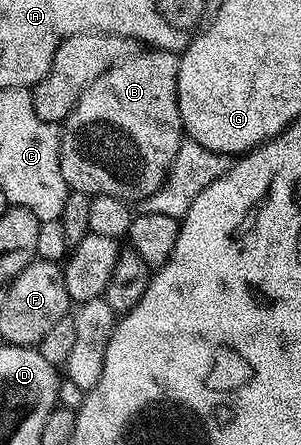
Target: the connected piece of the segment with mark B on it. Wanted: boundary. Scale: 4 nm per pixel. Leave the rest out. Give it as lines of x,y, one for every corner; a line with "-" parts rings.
149,48
144,52
146,54
134,53
132,58
103,72
103,76
79,96
75,108
65,117
61,126
61,171
70,190
90,196
115,196
133,204
151,196
165,183
175,152
179,152
183,141
177,103
177,73
181,59
171,50

